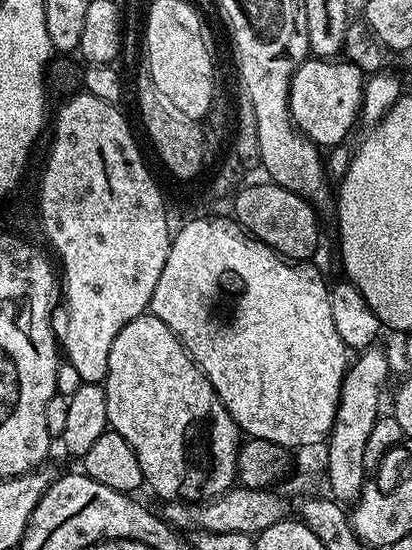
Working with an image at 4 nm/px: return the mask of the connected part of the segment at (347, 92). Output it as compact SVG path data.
M307 58L294 71L290 83L290 117L299 132L319 146L338 146L359 123L362 114L362 95L367 77L361 68L349 62L338 64L337 59Z

